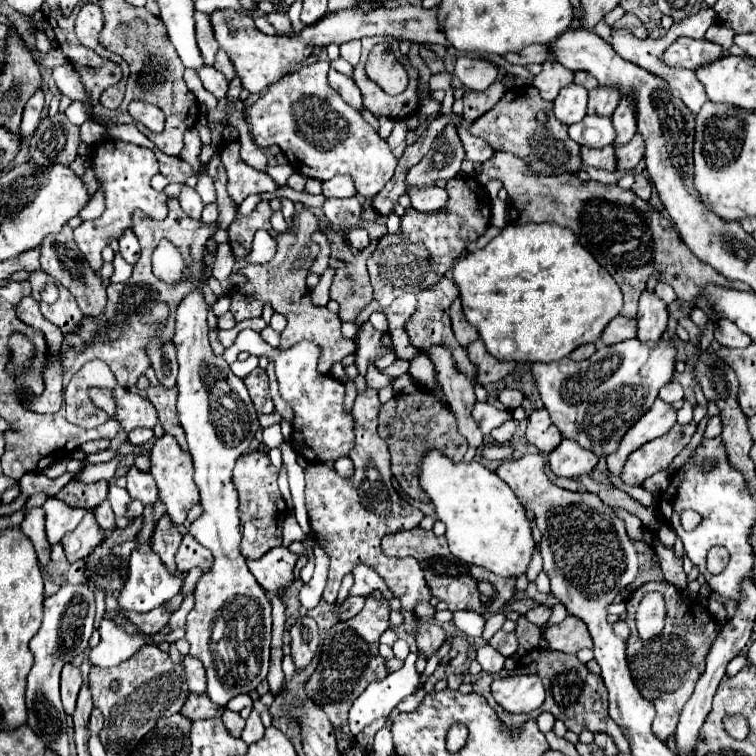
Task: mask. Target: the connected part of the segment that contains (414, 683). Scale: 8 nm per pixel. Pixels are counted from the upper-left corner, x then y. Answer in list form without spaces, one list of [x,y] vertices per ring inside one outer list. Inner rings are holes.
[[[410,653],[404,667],[390,673],[386,679],[372,683],[352,705],[348,725],[354,735],[358,735],[366,725],[380,717],[388,717],[392,709],[418,687],[418,671],[414,667],[416,653]]]

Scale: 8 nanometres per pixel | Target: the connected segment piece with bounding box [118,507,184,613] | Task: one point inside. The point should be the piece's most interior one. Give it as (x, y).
(150, 584)

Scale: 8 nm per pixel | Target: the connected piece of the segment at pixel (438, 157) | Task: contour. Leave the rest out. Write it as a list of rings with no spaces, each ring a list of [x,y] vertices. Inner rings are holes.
[[[448,123],[444,131],[434,139],[432,149],[422,159],[422,163],[410,169],[406,177],[406,185],[426,187],[426,185],[434,185],[436,179],[452,179],[458,175],[464,157],[466,153],[458,137],[458,129],[454,123]]]

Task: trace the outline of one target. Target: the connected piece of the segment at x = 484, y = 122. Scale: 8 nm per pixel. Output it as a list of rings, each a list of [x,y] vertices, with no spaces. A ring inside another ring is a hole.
[[[524,85],[524,87],[512,87],[506,91],[504,99],[496,103],[494,109],[490,109],[482,119],[474,121],[470,125],[470,133],[476,137],[482,137],[488,141],[494,151],[510,151],[540,175],[562,175],[562,173],[578,173],[582,169],[582,157],[580,157],[580,145],[568,137],[568,125],[560,123],[554,113],[554,105],[544,101],[538,95],[536,87]],[[536,111],[548,113],[548,123],[540,125],[536,121]]]

